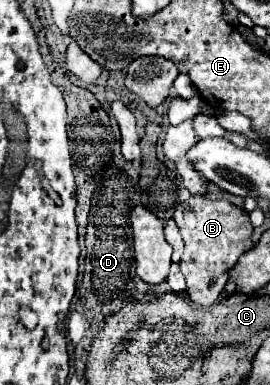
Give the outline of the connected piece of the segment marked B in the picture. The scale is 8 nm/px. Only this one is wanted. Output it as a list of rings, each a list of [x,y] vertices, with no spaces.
[[[192,195],[188,203],[178,203],[174,209],[174,221],[186,243],[180,259],[180,269],[188,285],[186,293],[192,299],[192,303],[208,307],[224,291],[224,285],[228,281],[228,269],[232,269],[240,255],[254,245],[254,225],[250,221],[248,211],[224,199],[212,201],[206,195]]]

